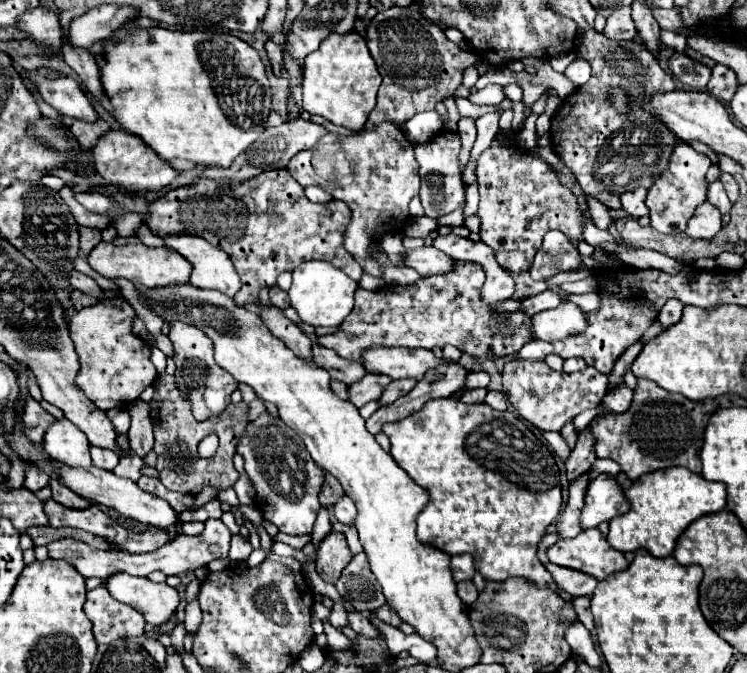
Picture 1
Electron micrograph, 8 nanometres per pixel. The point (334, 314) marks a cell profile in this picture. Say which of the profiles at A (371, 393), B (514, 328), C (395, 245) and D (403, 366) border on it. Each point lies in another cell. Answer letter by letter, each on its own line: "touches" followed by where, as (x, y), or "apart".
A: apart
B: touches (352, 309)
C: apart
D: apart

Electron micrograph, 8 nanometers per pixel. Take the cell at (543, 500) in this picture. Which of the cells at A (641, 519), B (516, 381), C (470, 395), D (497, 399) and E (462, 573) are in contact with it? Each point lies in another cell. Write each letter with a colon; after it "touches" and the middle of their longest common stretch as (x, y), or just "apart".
A: apart
B: touches (523, 418)
C: touches (470, 403)
D: touches (494, 408)
E: touches (468, 554)

